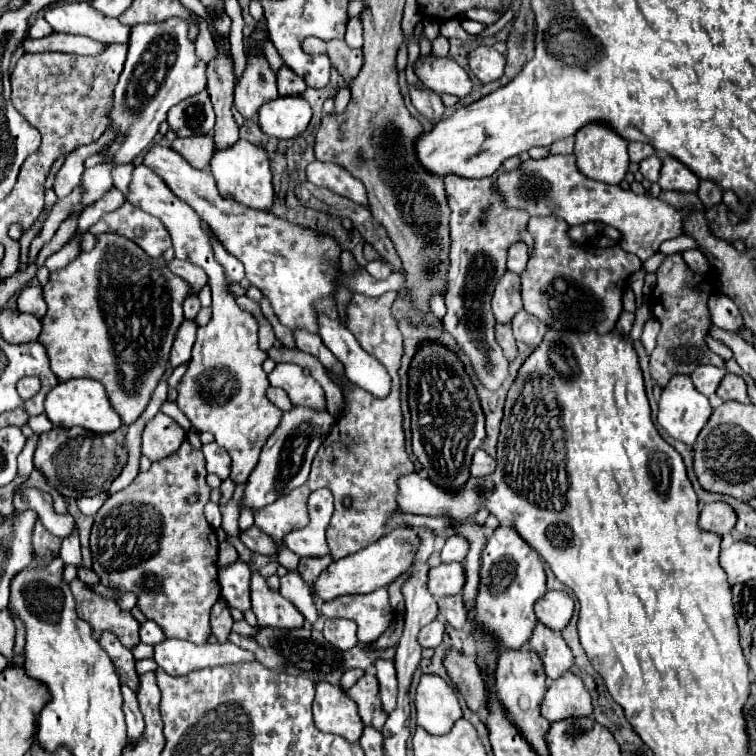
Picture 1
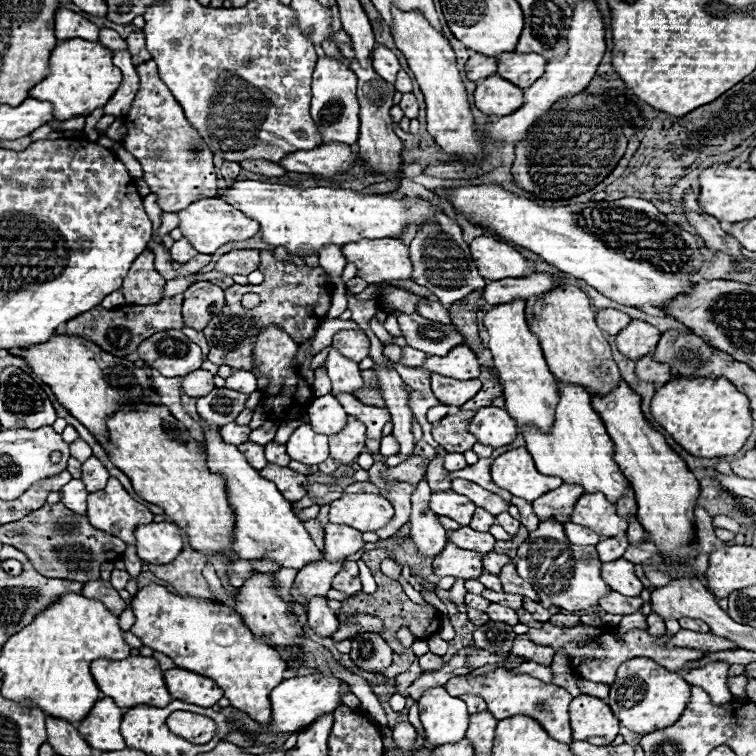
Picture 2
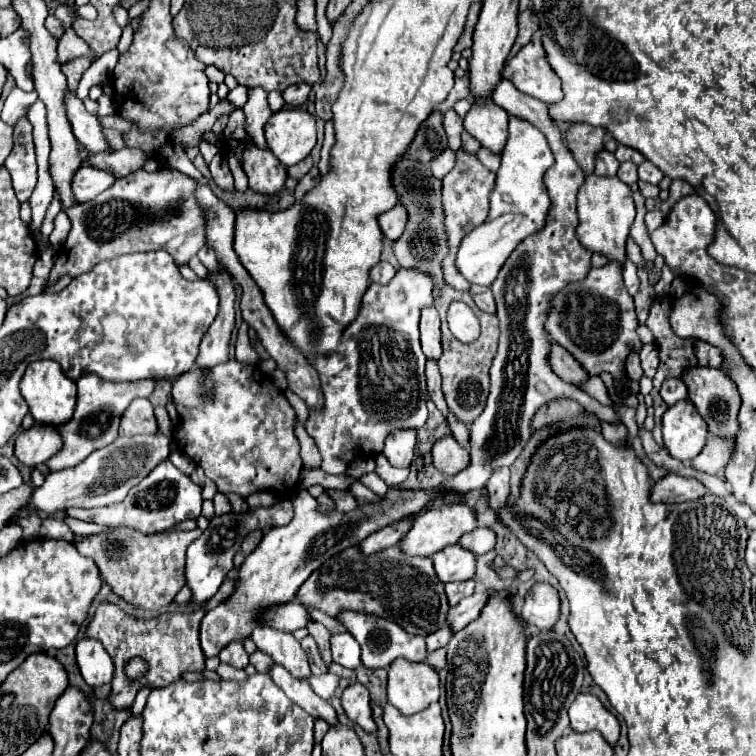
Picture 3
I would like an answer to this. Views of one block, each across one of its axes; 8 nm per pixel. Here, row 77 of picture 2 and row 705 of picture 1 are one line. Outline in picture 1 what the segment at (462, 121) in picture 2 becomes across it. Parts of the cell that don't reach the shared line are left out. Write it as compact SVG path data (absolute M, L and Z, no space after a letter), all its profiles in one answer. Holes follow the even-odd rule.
M422 674L416 688L416 722L430 734L442 736L462 718L456 692L438 674Z

